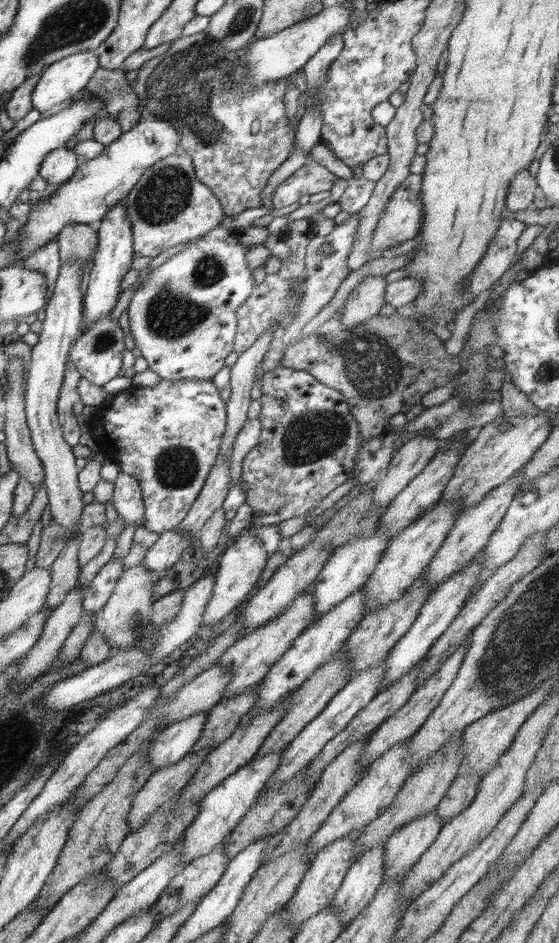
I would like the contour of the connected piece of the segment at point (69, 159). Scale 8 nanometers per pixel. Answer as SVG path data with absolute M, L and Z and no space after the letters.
M60 147L46 155L38 173L48 185L60 185L73 176L79 164L72 149Z

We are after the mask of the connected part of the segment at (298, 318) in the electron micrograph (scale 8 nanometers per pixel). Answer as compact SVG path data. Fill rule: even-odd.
M357 213L352 215L352 218L348 218L348 220L336 225L328 236L311 235L308 247L306 247L305 257L305 270L308 271L308 280L304 284L300 306L293 310L295 314L288 321L288 325L284 327L284 333L279 333L272 339L268 353L260 363L262 372L267 373L276 368L277 362L283 360L286 350L300 336L301 330L333 299L342 282L348 277L348 257L350 257L354 241L356 241L358 221L360 221L360 216Z

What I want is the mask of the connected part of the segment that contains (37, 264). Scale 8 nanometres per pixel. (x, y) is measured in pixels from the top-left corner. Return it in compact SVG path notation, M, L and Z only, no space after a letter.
M54 237L50 243L34 251L30 257L26 257L22 268L32 271L40 271L46 275L46 285L48 285L48 294L45 302L49 301L54 291L54 283L59 276L61 268L60 255L58 255L58 238Z

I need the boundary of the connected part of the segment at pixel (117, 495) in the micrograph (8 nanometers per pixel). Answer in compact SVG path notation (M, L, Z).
M119 473L113 485L112 503L116 512L123 518L125 526L142 526L145 512L143 494L138 481L128 474Z

